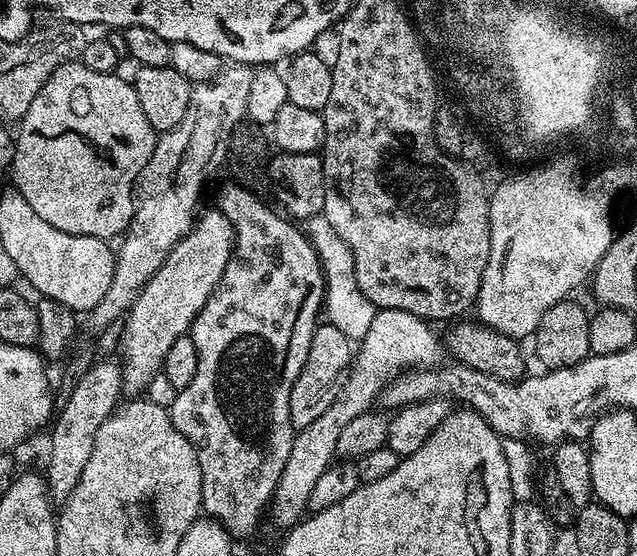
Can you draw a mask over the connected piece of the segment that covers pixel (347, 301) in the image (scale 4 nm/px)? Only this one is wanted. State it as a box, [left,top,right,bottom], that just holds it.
[306,214,378,342]

